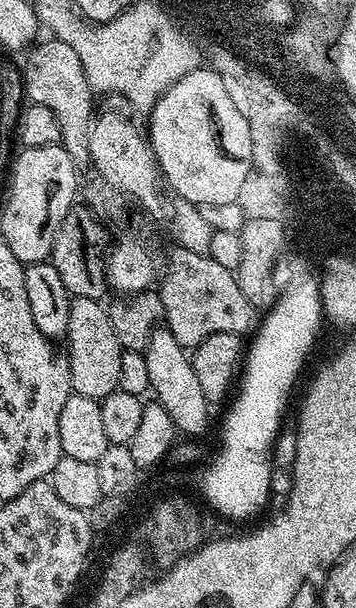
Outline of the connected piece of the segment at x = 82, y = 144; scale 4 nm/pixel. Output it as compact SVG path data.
M47 38L47 41L36 43L31 49L25 66L22 69L22 81L25 83L26 97L30 103L43 108L48 108L55 120L59 123L60 145L64 148L72 162L78 168L85 168L90 165L90 136L95 117L93 110L94 91L87 84L86 73L83 72L83 66L79 61L79 56L75 53L75 48L67 44L66 41L59 41L54 38Z

